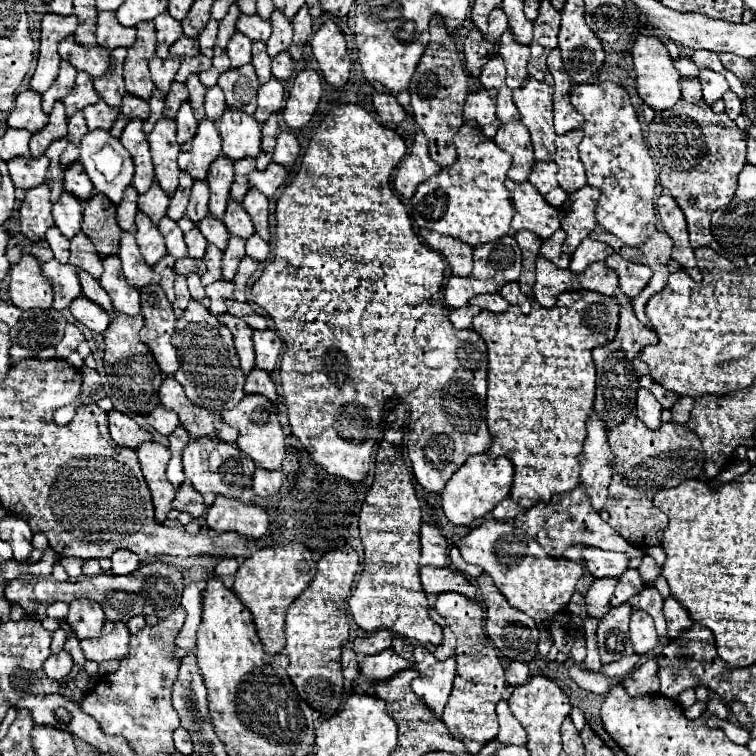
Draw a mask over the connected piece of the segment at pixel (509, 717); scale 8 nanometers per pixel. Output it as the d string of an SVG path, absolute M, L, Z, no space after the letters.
M501 699L497 703L497 717L499 717L499 735L497 735L497 739L505 745L525 745L525 729L513 717L513 713L509 711L505 699Z

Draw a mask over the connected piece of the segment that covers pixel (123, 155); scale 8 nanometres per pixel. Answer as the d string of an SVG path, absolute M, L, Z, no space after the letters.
M89 131L83 139L81 139L81 157L79 161L83 163L83 169L85 173L89 175L93 187L95 187L95 193L103 193L107 195L115 205L121 203L121 197L123 197L123 191L125 187L131 183L133 179L133 157L129 157L129 151L121 145L119 139L115 139L111 133L107 131Z

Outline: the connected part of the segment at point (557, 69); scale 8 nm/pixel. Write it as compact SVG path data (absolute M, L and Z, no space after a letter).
M553 49L547 57L549 73L555 79L555 93L553 93L553 117L555 117L555 131L557 135L563 135L567 131L573 131L577 127L583 127L583 115L571 105L569 91L571 91L571 79L563 69L559 49Z

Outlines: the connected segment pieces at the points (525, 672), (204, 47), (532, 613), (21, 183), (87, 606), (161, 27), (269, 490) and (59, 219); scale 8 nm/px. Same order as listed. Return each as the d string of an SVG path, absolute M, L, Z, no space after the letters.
M511 661L505 669L505 677L507 677L507 683L509 685L521 685L527 681L529 677L529 667L527 663L523 661Z
M211 19L207 23L207 27L201 31L201 35L197 37L199 43L201 43L201 53L205 57L213 57L213 47L215 47L215 39L217 39L217 27L219 27L219 21Z
M485 517L481 525L473 527L465 537L461 537L457 547L467 563L475 563L483 567L487 575L491 575L493 583L515 609L521 609L533 619L551 621L557 615L557 609L565 609L575 593L577 581L583 575L579 563L549 557L545 549L525 531L491 517Z
M13 157L9 165L9 175L15 183L15 187L31 189L41 183L45 183L45 171L49 167L49 159L43 157Z
M77 599L69 603L69 613L67 621L71 629L75 631L77 639L93 639L101 635L103 623L105 623L105 613L97 601L89 599Z
M167 11L161 13L161 17L155 17L155 29L157 29L157 57L165 59L169 55L169 47L183 35L181 23L173 19Z
M255 469L255 475L253 475L253 491L257 495L261 495L261 497L273 495L273 493L279 491L281 479L283 479L283 473L279 469L275 469L275 471Z
M63 191L61 199L53 205L53 219L61 233L71 239L81 229L83 219L83 201L73 197L73 193Z

